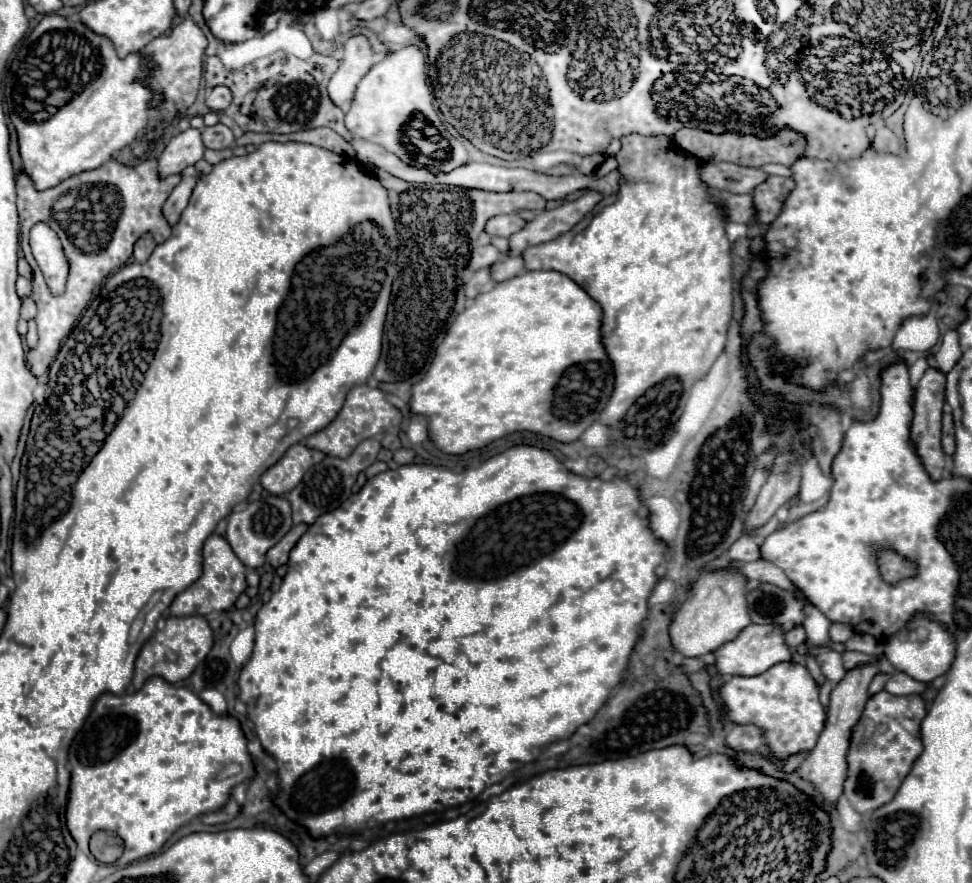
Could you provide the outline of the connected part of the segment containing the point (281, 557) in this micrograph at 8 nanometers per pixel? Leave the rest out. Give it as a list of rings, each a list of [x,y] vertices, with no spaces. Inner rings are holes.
[[[300,523],[300,525],[294,525],[292,531],[288,531],[288,535],[284,535],[284,539],[280,539],[280,543],[276,543],[276,547],[268,549],[268,555],[266,555],[266,561],[272,565],[272,567],[280,567],[288,561],[288,553],[290,549],[294,547],[294,543],[304,535],[304,531],[308,529],[308,525]]]

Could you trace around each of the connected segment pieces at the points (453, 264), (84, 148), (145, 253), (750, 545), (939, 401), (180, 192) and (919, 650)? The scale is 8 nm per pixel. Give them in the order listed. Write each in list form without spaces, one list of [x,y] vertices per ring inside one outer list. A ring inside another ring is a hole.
[[[374,167],[374,175],[382,181],[382,185],[390,193],[392,215],[396,219],[396,229],[400,237],[400,247],[398,247],[400,273],[392,285],[392,303],[384,325],[382,357],[376,365],[374,379],[378,377],[376,381],[406,381],[432,361],[436,347],[442,343],[446,335],[448,317],[456,301],[456,275],[460,275],[468,267],[468,259],[470,259],[470,231],[472,231],[474,211],[476,211],[476,229],[484,229],[486,221],[496,215],[516,213],[518,209],[542,211],[546,207],[546,199],[536,195],[534,191],[490,193],[490,191],[478,191],[478,189],[436,189],[426,185],[412,185],[376,167]]]
[[[60,15],[42,17],[42,21],[22,39],[4,81],[4,99],[18,131],[22,167],[24,173],[32,177],[36,189],[44,191],[80,171],[100,167],[114,153],[130,145],[136,135],[160,115],[152,87],[142,83],[142,77],[150,73],[152,69],[148,67],[148,57],[144,57],[144,53],[132,53],[120,59],[112,41],[104,35],[96,35],[82,21],[70,21]]]
[[[144,233],[144,235],[134,243],[134,255],[132,255],[132,259],[134,259],[136,263],[144,263],[144,261],[152,255],[154,247],[156,247],[156,241],[152,239],[152,235],[150,235],[150,233]]]
[[[744,535],[726,551],[726,557],[734,559],[734,561],[758,561],[760,545],[754,541],[754,537]]]
[[[928,367],[922,379],[916,385],[916,399],[914,399],[914,421],[912,421],[912,443],[916,445],[916,451],[930,473],[932,479],[942,479],[946,475],[944,471],[944,451],[940,445],[942,437],[942,405],[944,405],[944,385],[946,375],[938,369]]]
[[[186,167],[180,175],[182,175],[182,181],[174,187],[174,191],[164,201],[164,207],[162,207],[164,217],[180,217],[188,205],[192,189],[196,185],[196,169],[194,167]]]
[[[914,615],[910,621],[910,629],[902,637],[892,637],[886,641],[884,655],[894,665],[894,669],[910,675],[916,681],[930,683],[932,679],[944,675],[950,669],[952,659],[956,655],[956,639],[942,623],[930,619],[928,615]],[[918,629],[926,629],[924,639],[918,635]]]

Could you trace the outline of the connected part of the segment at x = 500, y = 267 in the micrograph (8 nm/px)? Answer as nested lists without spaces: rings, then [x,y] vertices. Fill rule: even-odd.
[[[518,255],[518,257],[508,257],[500,263],[494,263],[490,269],[490,277],[492,277],[492,281],[500,283],[500,281],[506,281],[506,279],[520,275],[522,271],[524,271],[524,257]]]

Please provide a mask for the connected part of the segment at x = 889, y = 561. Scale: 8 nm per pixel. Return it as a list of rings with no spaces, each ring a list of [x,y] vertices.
[[[894,551],[880,553],[878,563],[880,563],[880,573],[882,573],[884,581],[888,581],[888,583],[896,583],[896,581],[900,581],[904,577],[914,575],[914,565],[910,565],[908,561],[904,561]]]

